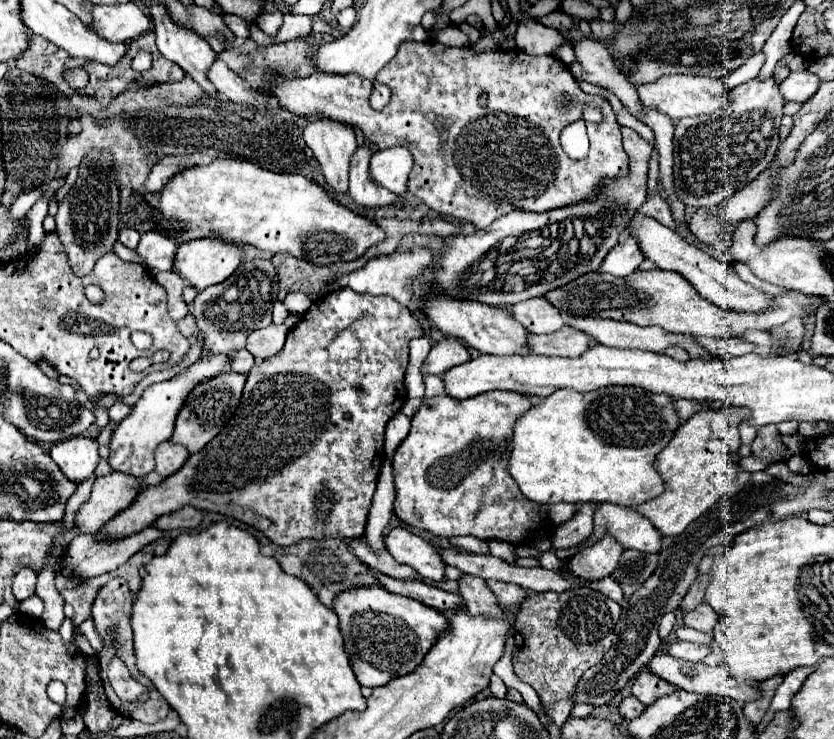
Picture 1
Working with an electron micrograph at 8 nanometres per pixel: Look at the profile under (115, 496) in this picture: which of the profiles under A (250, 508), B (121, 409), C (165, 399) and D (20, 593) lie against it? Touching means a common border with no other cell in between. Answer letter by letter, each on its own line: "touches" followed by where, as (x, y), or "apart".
A: touches (121, 511)
B: apart
C: touches (129, 474)
D: apart

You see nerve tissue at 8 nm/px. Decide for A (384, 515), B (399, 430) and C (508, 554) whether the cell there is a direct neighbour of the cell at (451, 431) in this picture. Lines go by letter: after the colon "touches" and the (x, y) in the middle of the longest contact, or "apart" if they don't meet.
A: touches (394, 487)
B: touches (402, 440)
C: touches (502, 541)

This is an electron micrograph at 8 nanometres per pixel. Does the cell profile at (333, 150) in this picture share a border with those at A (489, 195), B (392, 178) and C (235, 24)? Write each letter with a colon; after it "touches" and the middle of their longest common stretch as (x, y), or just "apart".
A: touches (337, 121)
B: apart
C: apart

